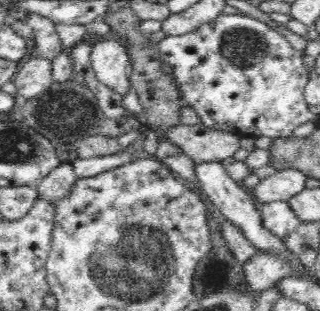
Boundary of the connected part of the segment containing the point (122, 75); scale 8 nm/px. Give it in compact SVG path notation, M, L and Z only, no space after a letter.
M102 40L93 45L90 57L96 78L124 97L131 87L131 59L124 44L119 40Z

